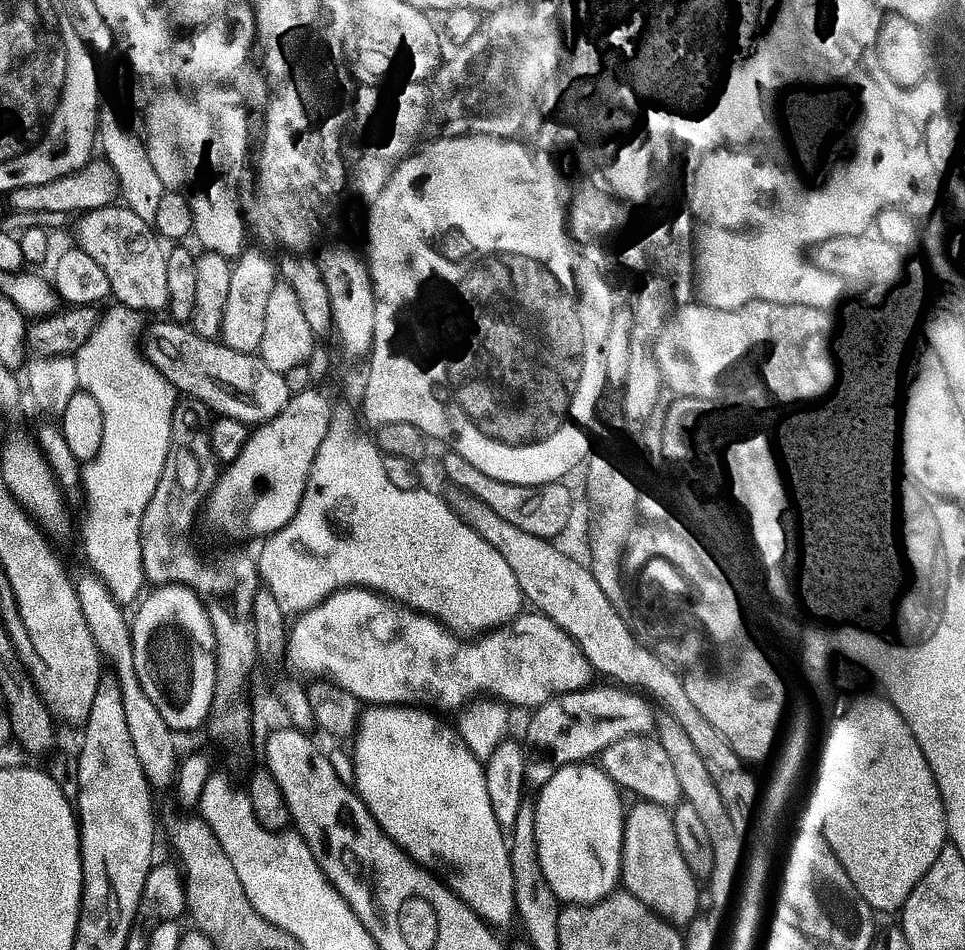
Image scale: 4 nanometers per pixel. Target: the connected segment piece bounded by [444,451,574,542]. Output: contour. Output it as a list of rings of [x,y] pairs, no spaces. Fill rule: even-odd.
[[[449,451],[444,458],[444,472],[447,478],[459,491],[464,491],[476,499],[480,499],[494,510],[500,518],[520,528],[526,534],[532,534],[540,539],[555,541],[570,524],[574,516],[574,498],[571,490],[558,480],[545,485],[534,496],[519,496],[524,492],[521,485],[500,483],[496,479],[483,474],[476,466],[467,462],[457,452]]]

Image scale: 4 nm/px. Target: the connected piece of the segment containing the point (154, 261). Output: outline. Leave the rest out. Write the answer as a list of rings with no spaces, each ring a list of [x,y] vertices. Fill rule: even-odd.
[[[111,206],[85,212],[77,220],[80,221],[76,224],[76,232],[74,231],[75,243],[86,254],[90,254],[90,258],[94,258],[94,262],[98,262],[102,270],[106,270],[112,296],[120,299],[117,301],[133,312],[163,313],[170,298],[167,286],[169,253],[163,248],[165,245],[155,227],[138,218],[138,214],[134,214],[134,210],[127,206]]]

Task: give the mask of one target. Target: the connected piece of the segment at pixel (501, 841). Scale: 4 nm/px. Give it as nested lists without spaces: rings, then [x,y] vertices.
[[[372,706],[361,715],[359,727],[354,735],[356,742],[356,752],[351,753],[352,763],[356,766],[356,782],[354,791],[365,806],[370,810],[370,814],[378,822],[378,826],[387,834],[407,856],[416,861],[421,868],[428,869],[433,876],[439,878],[447,884],[448,889],[470,909],[476,913],[485,924],[493,929],[501,930],[507,926],[511,920],[517,919],[516,895],[514,894],[514,880],[512,867],[510,866],[510,854],[508,853],[510,844],[506,839],[506,832],[500,826],[498,818],[495,817],[494,808],[491,806],[490,795],[487,794],[485,765],[471,753],[466,742],[460,737],[459,731],[448,724],[443,724],[439,720],[439,715],[425,710],[419,706]]]

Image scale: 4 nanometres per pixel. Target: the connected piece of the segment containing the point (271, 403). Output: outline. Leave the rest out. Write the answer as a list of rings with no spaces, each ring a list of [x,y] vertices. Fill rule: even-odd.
[[[173,322],[165,323],[154,325],[149,330],[148,337],[146,332],[142,340],[142,351],[144,357],[171,382],[177,393],[184,395],[185,392],[186,395],[193,396],[188,398],[205,406],[210,412],[216,412],[217,417],[225,416],[249,426],[269,424],[271,420],[278,418],[278,414],[282,414],[282,410],[286,410],[286,406],[292,401],[293,395],[287,385],[285,373],[270,370],[270,366],[266,366],[259,354],[235,352],[222,342],[202,338],[192,331],[191,327]]]

